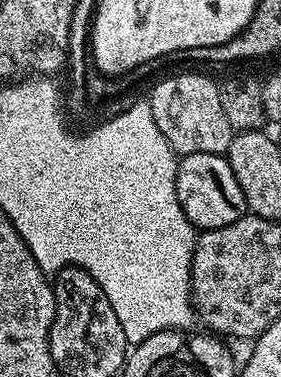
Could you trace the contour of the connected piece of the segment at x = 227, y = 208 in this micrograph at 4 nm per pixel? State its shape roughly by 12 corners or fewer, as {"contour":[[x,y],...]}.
{"contour":[[183,154],[176,190],[200,231],[248,213],[227,156]]}

